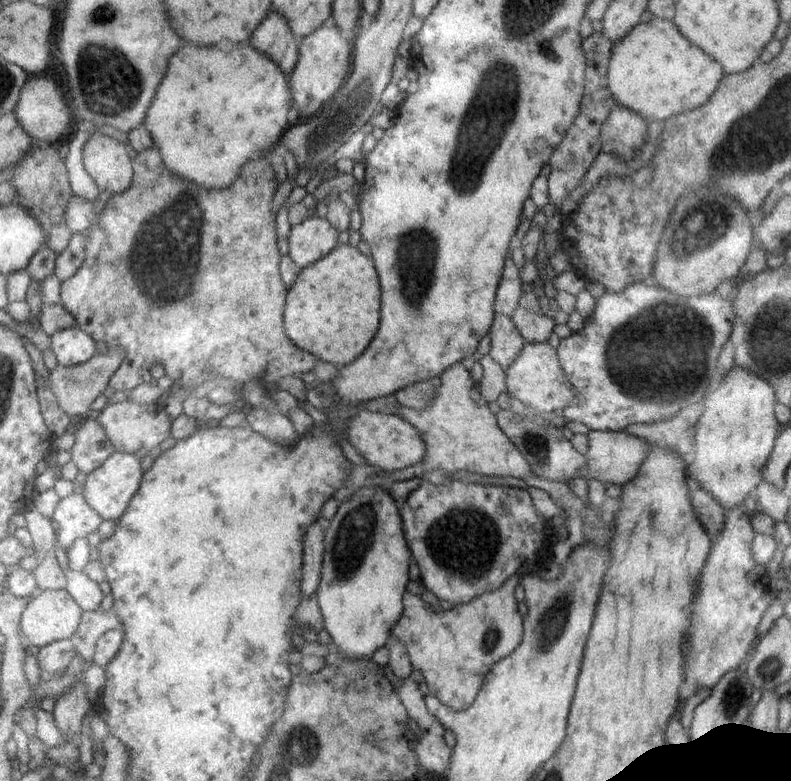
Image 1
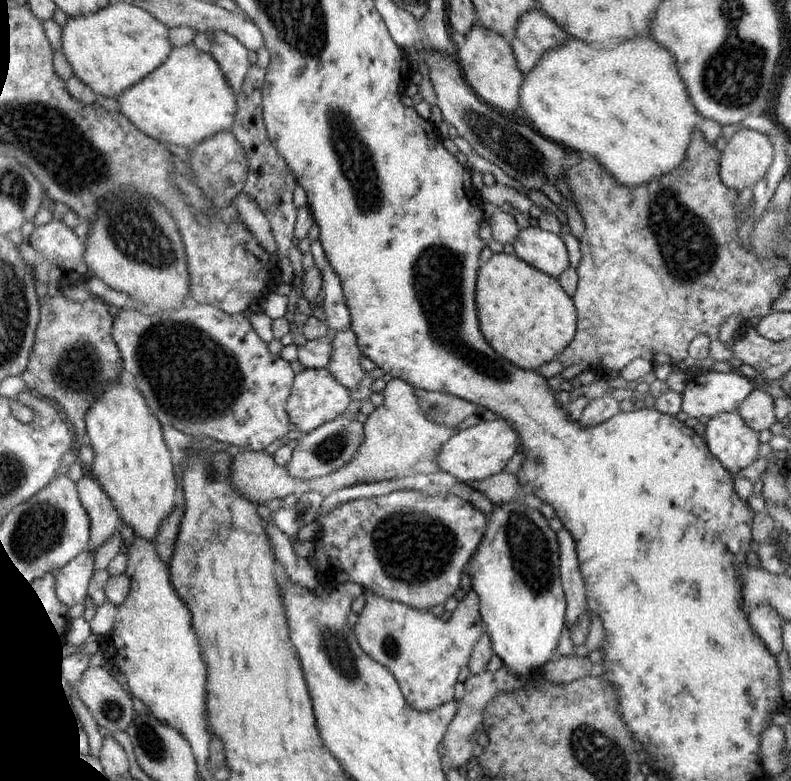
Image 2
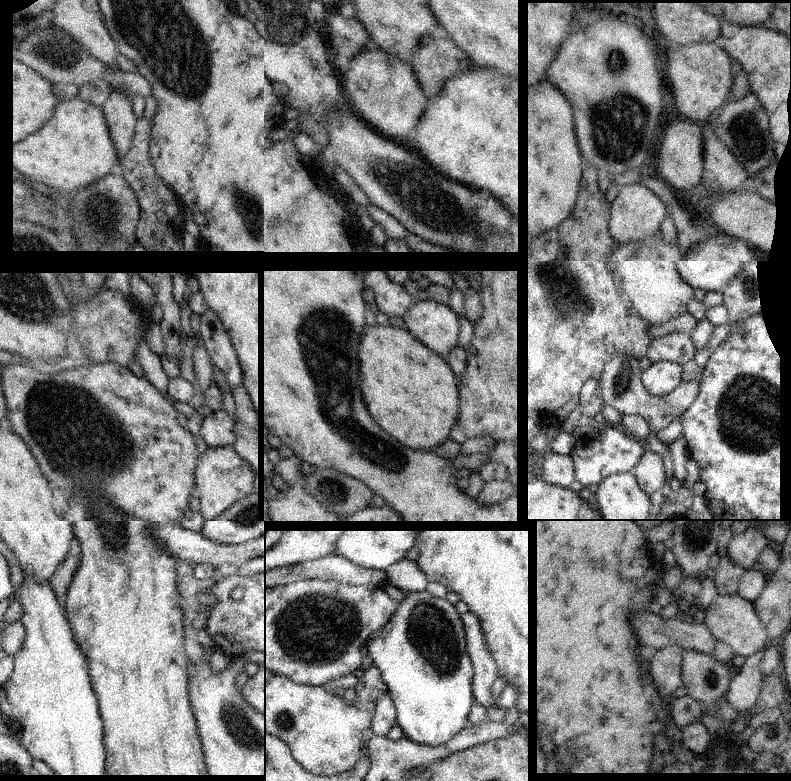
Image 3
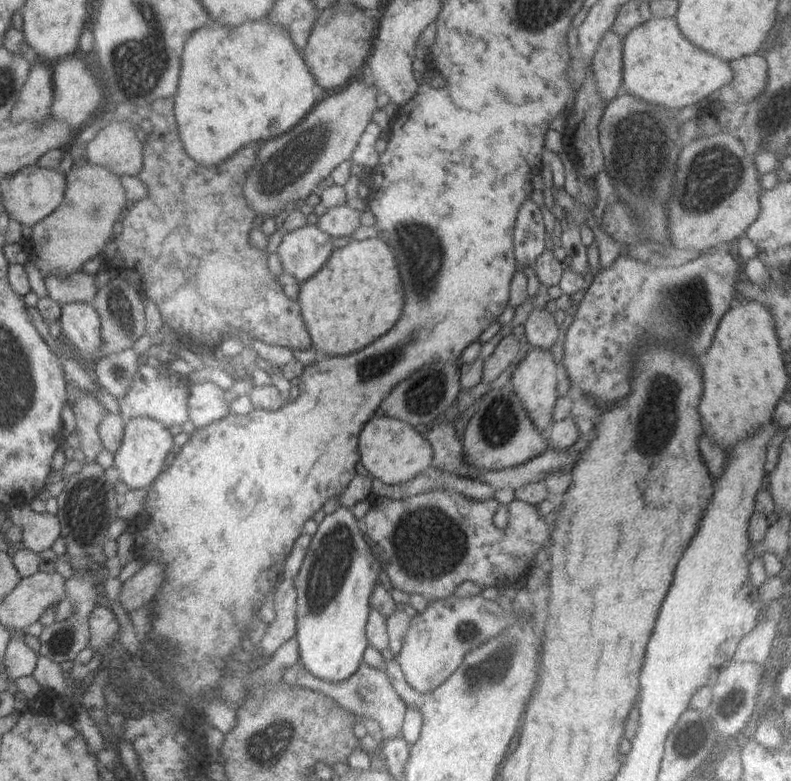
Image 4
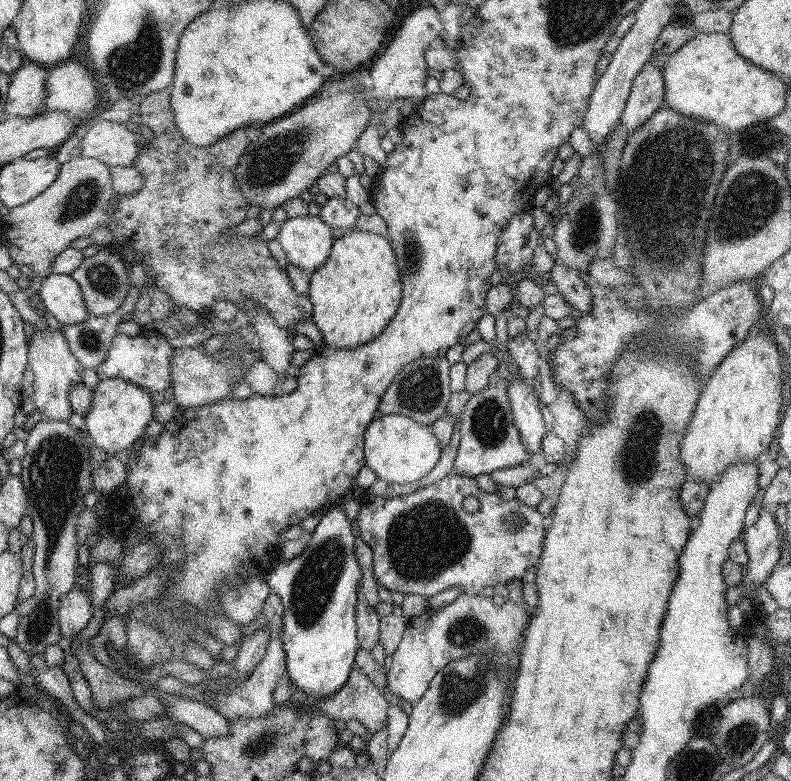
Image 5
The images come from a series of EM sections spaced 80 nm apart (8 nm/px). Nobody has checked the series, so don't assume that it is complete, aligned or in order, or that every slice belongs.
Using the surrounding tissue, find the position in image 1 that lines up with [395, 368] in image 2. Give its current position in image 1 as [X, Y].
[463, 353]

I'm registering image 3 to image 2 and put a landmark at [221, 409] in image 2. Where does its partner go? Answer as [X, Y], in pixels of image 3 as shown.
[120, 483]

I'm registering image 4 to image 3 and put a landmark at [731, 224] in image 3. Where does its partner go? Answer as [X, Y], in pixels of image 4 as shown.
[13, 162]

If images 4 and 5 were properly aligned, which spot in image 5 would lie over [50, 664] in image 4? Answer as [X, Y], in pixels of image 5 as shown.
[23, 663]

